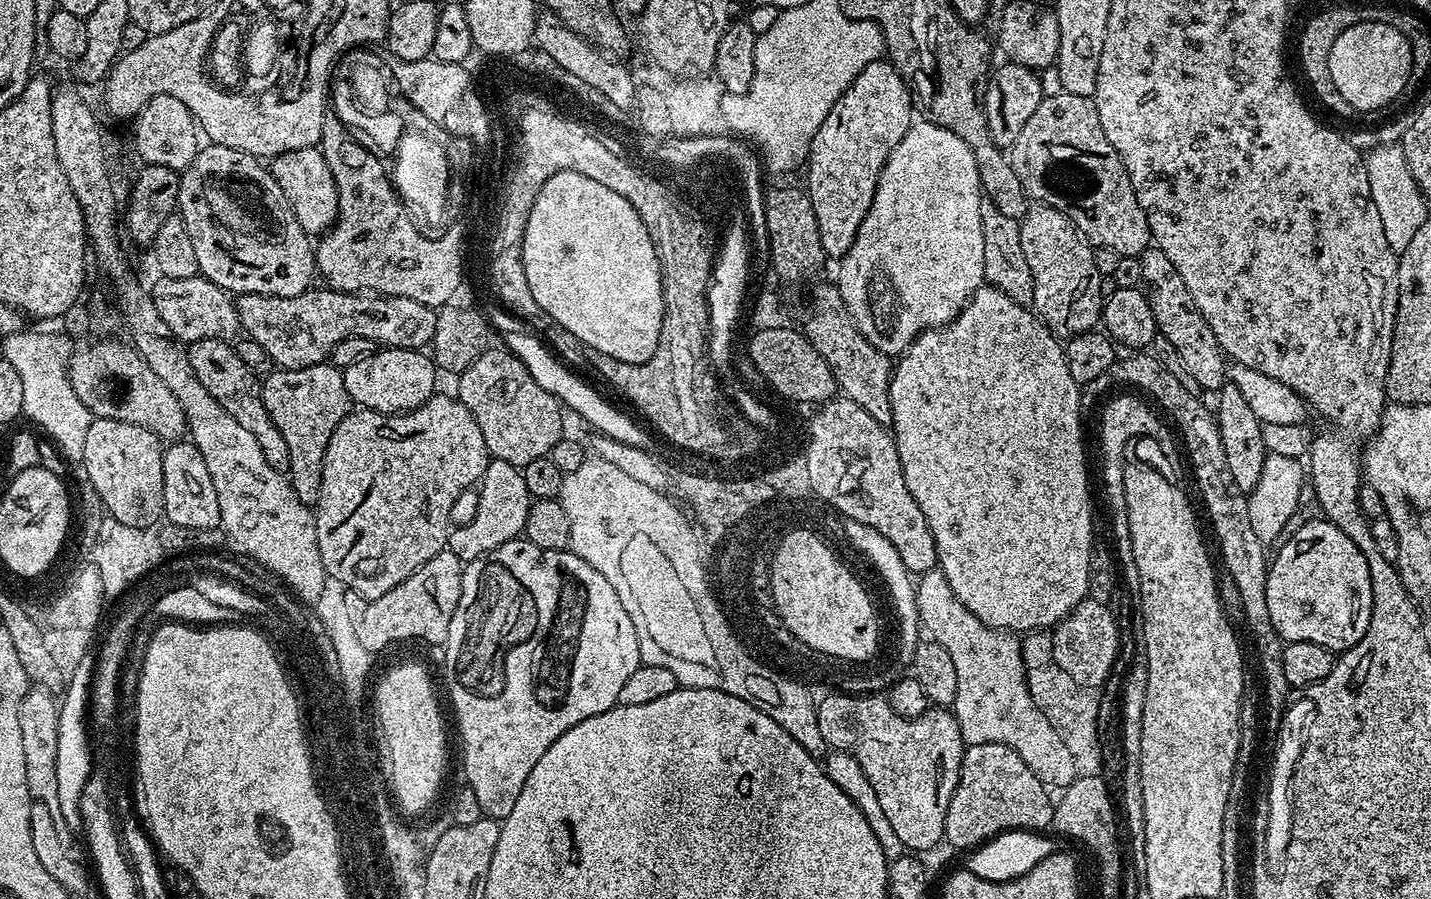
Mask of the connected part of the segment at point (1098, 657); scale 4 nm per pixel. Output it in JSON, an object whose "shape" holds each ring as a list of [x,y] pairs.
{"shape":[[[1086,598],[1052,632],[1052,663],[1066,670],[1066,674],[1070,674],[1074,682],[1087,688],[1100,690],[1109,683],[1108,675],[1111,674],[1112,667],[1116,664],[1116,655],[1120,652],[1120,628],[1116,625],[1116,616],[1110,609],[1108,604]]]}

